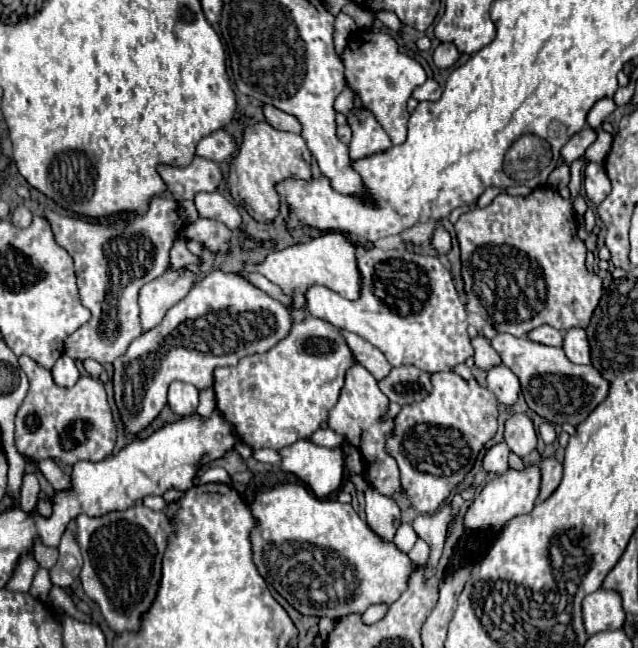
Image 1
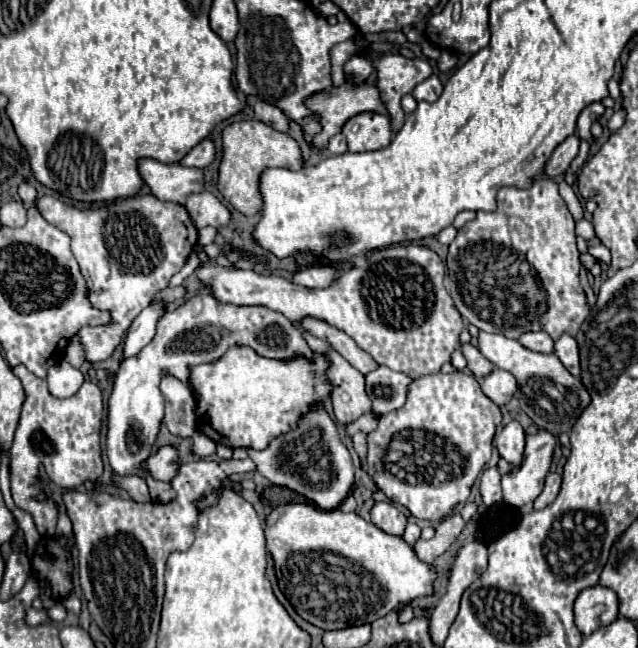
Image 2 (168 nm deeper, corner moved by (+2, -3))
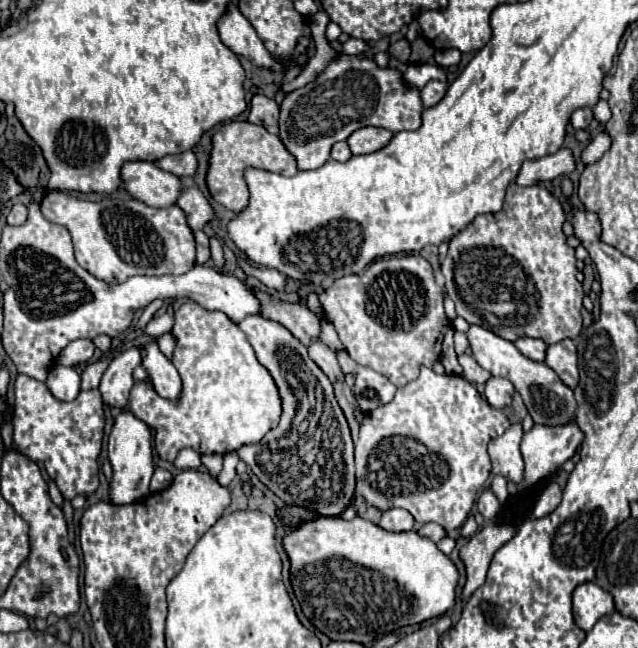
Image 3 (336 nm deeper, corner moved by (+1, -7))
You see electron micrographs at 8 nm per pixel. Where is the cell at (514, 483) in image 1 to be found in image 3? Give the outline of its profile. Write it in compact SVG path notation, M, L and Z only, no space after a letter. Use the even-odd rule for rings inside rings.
M569 421L567 425L533 425L523 435L521 455L525 461L525 483L535 485L543 477L557 471L567 459L573 457L583 441L579 425Z

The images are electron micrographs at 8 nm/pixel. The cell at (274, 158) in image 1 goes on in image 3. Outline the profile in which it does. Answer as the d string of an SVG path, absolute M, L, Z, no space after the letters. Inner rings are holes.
M249 121L223 123L215 131L211 143L213 143L213 147L209 153L209 167L207 167L207 177L205 177L207 189L209 189L211 197L217 203L221 203L223 207L227 207L229 211L239 213L247 207L249 193L247 193L247 185L243 181L245 167L257 167L257 169L285 173L285 175L297 173L295 157L291 157L291 153L287 153L287 149L279 141L279 137L267 133L263 129L263 125L253 125Z

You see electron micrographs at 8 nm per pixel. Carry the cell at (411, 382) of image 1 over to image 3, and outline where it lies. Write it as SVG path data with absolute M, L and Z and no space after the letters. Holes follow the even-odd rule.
M337 351L337 359L345 375L355 375L353 393L363 413L369 413L395 397L397 387L381 373L373 371L371 367L359 367L359 363L355 363L345 351Z

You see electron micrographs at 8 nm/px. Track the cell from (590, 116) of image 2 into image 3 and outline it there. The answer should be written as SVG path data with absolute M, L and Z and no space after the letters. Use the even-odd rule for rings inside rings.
M583 107L583 109L575 109L573 115L571 115L571 125L575 129L585 129L589 123L591 123L593 115L591 115L591 109L589 107Z

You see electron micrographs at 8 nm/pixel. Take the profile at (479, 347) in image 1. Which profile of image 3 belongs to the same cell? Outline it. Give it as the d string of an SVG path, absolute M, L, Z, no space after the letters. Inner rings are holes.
M463 353L459 357L459 365L463 367L463 377L473 385L483 385L491 377L491 373L485 371L483 367L479 367L479 363L469 353Z

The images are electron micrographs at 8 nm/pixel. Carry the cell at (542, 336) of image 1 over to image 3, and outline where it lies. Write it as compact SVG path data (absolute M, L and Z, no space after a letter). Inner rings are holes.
M521 337L521 339L517 339L515 341L515 347L525 355L525 357L529 357L529 359L533 359L533 361L545 361L545 349L547 349L547 345L543 343L543 341L539 341L539 339L531 339L531 337Z

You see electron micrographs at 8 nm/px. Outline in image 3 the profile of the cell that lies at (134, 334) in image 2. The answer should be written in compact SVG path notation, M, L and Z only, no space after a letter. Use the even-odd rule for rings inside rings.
M131 345L119 357L111 361L107 371L101 377L99 391L103 395L103 403L109 407L123 409L129 399L129 391L133 387L133 369L141 365L143 349L139 345Z

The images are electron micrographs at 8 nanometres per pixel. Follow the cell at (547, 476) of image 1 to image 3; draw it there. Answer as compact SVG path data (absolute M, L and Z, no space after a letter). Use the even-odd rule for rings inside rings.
M551 481L551 483L545 487L545 491L541 493L541 497L539 497L539 501L537 501L537 505L535 505L531 517L533 517L533 519L541 519L541 517L549 515L551 511L555 511L559 503L561 503L561 487L559 487L555 481Z

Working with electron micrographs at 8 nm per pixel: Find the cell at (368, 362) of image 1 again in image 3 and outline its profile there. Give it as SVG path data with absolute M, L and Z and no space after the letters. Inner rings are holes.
M251 287L255 297L261 305L261 317L281 323L285 329L289 329L303 345L309 345L313 339L319 339L321 321L315 317L307 305L303 303L287 303L281 299L273 299L267 291Z

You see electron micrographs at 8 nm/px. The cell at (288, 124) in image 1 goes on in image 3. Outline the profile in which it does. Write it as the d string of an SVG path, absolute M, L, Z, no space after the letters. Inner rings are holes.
M255 95L251 99L251 113L249 121L255 125L263 125L269 133L277 133L277 119L279 119L279 105L275 99L269 99L265 95Z

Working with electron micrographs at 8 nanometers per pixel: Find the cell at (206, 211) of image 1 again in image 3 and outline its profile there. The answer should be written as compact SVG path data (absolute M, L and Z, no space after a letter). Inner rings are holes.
M195 185L181 189L181 195L177 197L177 207L183 209L183 213L187 215L187 223L193 231L203 229L205 223L209 223L215 215L209 201L203 197L203 193Z

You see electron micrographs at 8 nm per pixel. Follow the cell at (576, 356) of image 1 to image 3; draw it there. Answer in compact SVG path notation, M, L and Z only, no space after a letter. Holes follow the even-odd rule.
M563 339L555 345L547 347L545 365L551 367L557 377L571 389L579 383L579 371L577 371L577 349L571 339Z

